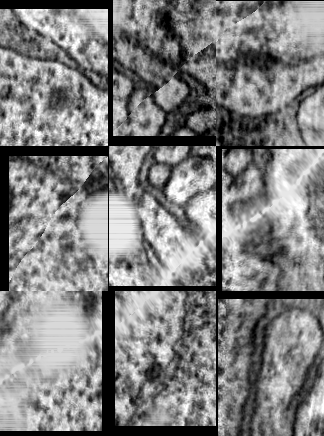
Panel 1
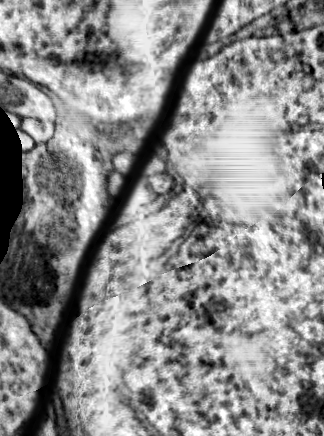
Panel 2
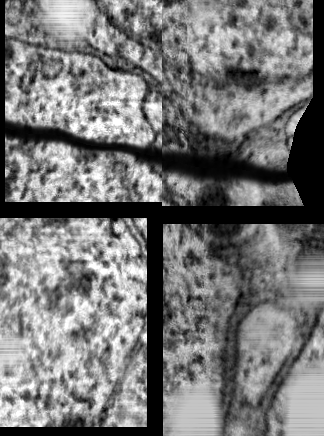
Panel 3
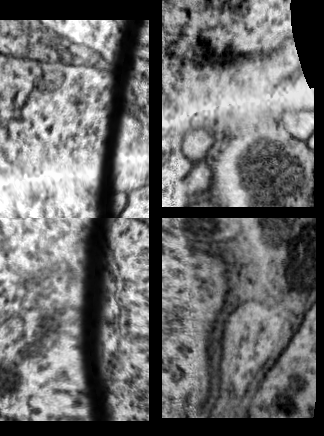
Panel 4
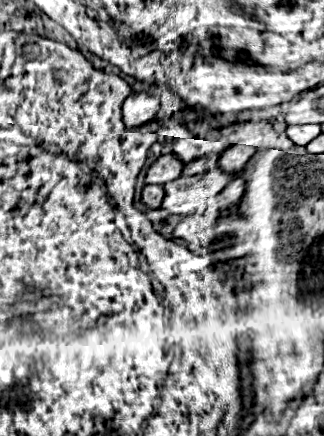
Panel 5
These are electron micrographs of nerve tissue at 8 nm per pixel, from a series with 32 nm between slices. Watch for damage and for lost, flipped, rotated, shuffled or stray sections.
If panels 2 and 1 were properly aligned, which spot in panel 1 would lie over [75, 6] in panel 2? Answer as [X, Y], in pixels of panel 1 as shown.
[276, 5]

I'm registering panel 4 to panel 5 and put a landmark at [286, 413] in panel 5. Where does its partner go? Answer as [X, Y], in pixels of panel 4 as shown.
[246, 389]

